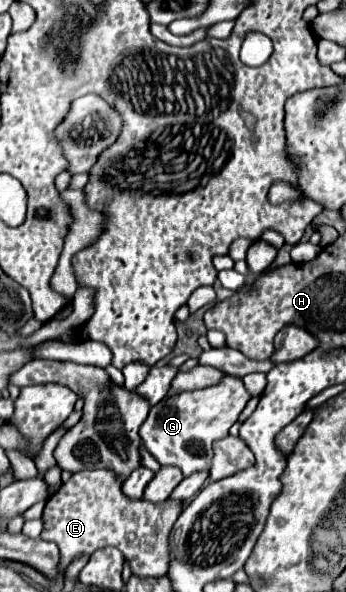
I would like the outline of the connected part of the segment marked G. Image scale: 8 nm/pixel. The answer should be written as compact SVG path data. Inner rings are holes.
M223 377L219 383L199 389L179 393L167 401L161 401L151 407L149 417L145 419L139 435L147 451L161 465L175 465L189 477L195 471L209 469L213 459L213 443L229 435L231 425L239 419L247 401L251 399L239 377Z

